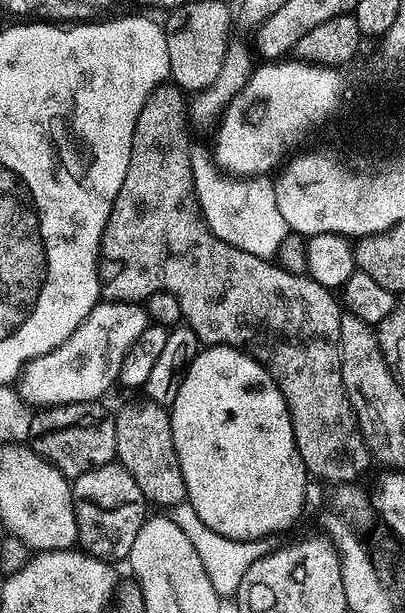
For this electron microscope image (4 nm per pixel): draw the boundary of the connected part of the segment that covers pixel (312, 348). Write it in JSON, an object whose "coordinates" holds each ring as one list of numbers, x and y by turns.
{"coordinates":[[163,82,158,85,158,88,153,92,152,95,147,98,144,102,144,110,140,110,140,118,136,118,136,130,132,134,132,158,128,162,128,174,124,174,124,186,120,186,120,194,116,194,116,202,112,206,110,211,110,217,108,222,104,226,104,234,102,235,102,247,100,249,100,260,98,266,98,279,101,281,100,292,103,297,107,300,125,300,127,302,145,302,152,294,157,292,167,292,172,294,172,298,176,298,176,302,180,302,180,310,182,311,182,319,184,321,185,327,191,328,195,334,198,335,199,341,203,345,209,346,212,344,223,344,229,348,241,348,242,351,247,352,249,356,252,357,256,362,260,362,264,366,264,370,268,370,268,374,276,382,276,386,280,390,280,394,284,394,284,402,288,406,288,414,290,415,290,421,292,422,292,430,294,431,294,437,296,438,296,450,300,450,300,458,304,462,307,473,311,477,314,476,318,480,328,480,332,486,337,486,340,484,349,484,351,482,357,481,359,478,357,476,362,476,366,472,366,467,372,464,372,457,369,450,366,449,366,443,364,438,360,434,358,429,358,419,356,414,352,410,352,406,348,402,348,394,344,390,344,378,342,377,342,371,340,370,340,318,344,314,343,305,340,303,339,297,335,295,331,289,320,286,320,282,316,282,311,276,302,275,297,276,296,274,290,274,286,270,282,269,278,263,275,263,273,259,257,256,256,254,248,254,248,250,240,250,236,246,232,246,228,242,224,242,220,238,216,238,216,234,212,234,212,230,208,226,208,222,205,217,202,216,202,207,198,204,198,195,194,192,194,175,192,174,192,162,190,161,190,154,192,151,190,144,190,132,186,129,186,124,188,125,188,100,184,95,181,88,175,86,170,82]]}

